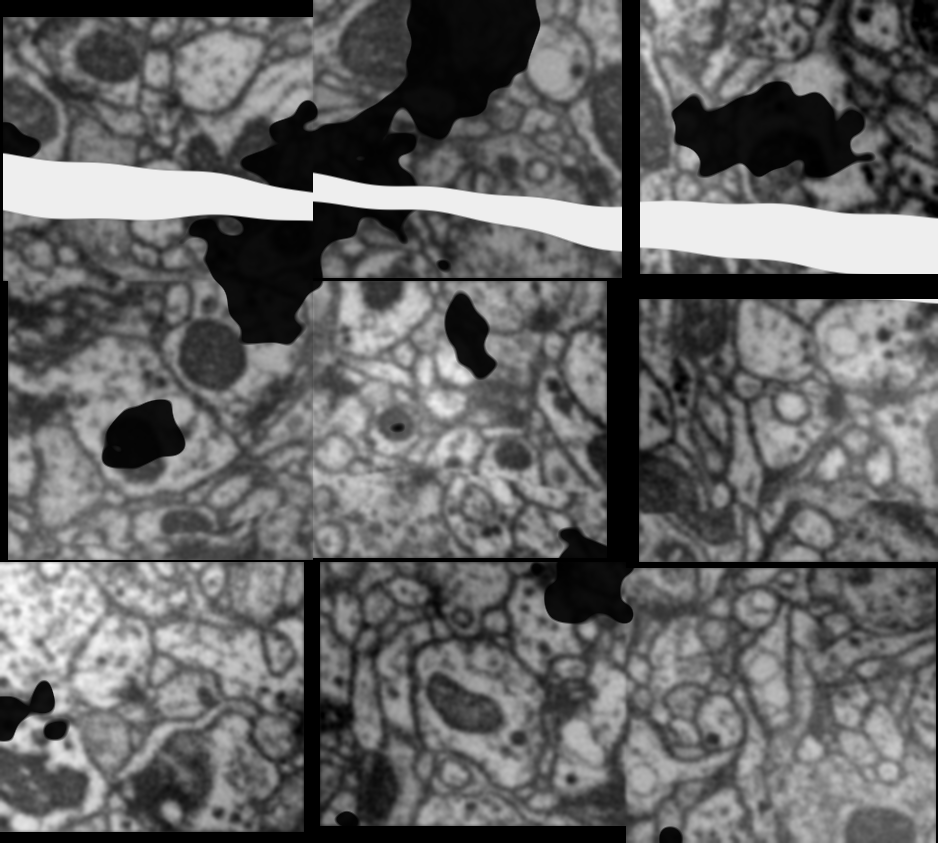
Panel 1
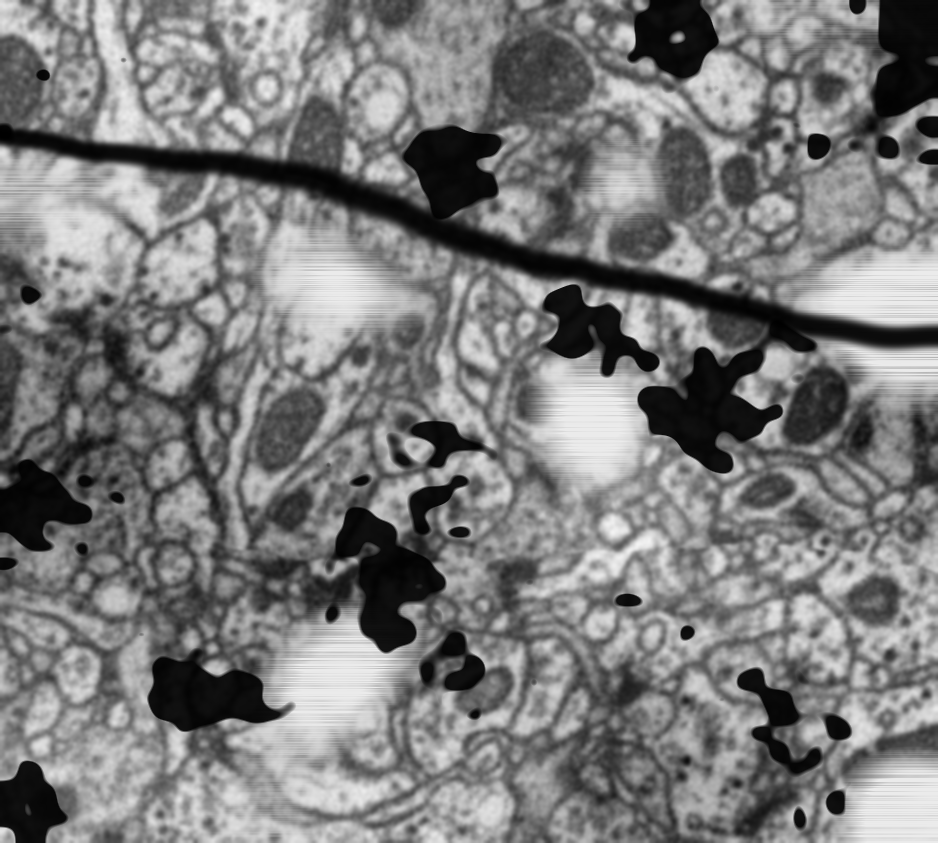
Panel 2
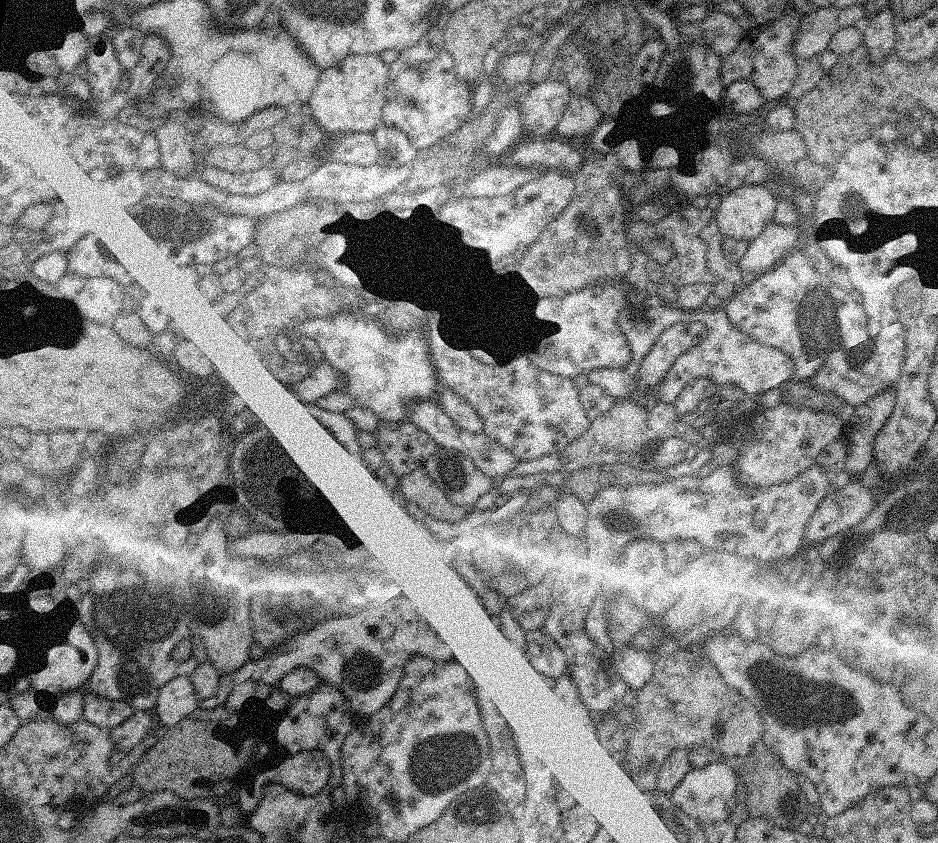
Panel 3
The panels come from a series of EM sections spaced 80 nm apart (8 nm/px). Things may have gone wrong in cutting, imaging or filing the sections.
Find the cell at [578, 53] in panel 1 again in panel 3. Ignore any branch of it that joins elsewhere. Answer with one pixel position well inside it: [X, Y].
[100, 298]

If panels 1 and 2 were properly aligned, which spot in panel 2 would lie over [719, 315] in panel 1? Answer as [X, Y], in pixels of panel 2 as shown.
[235, 239]

